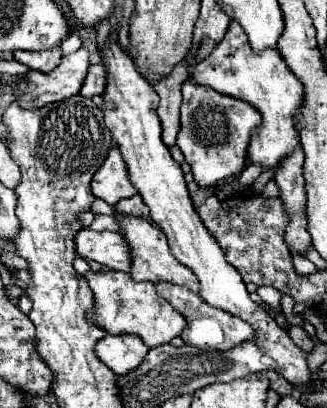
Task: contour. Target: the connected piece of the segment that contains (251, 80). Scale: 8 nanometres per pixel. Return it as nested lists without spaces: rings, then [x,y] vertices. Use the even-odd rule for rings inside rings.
[[[231,21],[223,41],[195,67],[193,79],[199,85],[213,87],[219,93],[243,99],[259,109],[263,115],[263,127],[257,135],[251,135],[249,157],[253,163],[263,165],[263,169],[277,169],[279,161],[285,159],[299,145],[299,129],[295,123],[295,111],[303,103],[303,85],[287,67],[283,55],[273,49],[253,53],[241,25]]]

